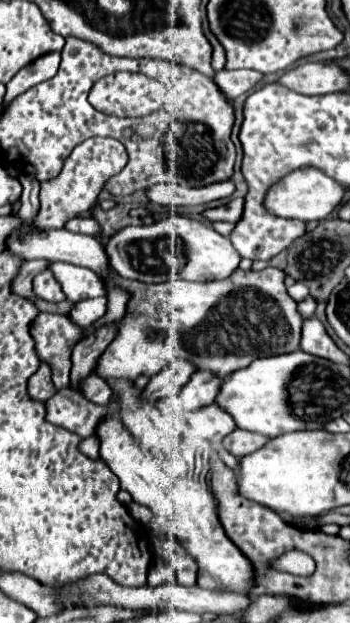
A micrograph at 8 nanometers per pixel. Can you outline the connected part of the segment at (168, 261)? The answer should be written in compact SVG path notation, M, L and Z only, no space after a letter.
M171 215L153 223L151 227L123 227L105 239L105 253L109 265L121 277L143 283L163 283L169 279L169 273L187 281L213 281L231 275L241 261L227 237L215 233L205 223L189 221L183 215Z

